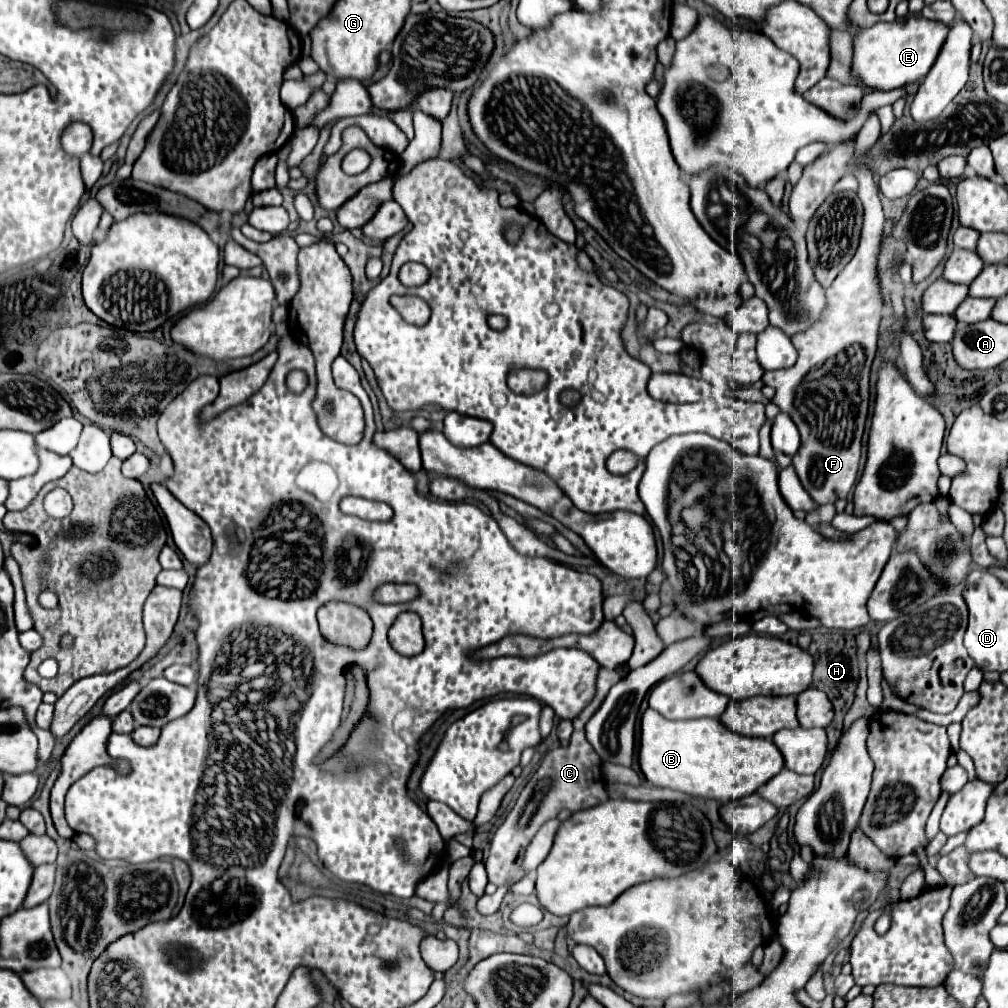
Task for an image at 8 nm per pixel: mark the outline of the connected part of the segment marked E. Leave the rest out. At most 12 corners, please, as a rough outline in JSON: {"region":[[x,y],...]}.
{"region":[[917,14],[863,28],[853,72],[895,90],[935,64],[949,28]]}

